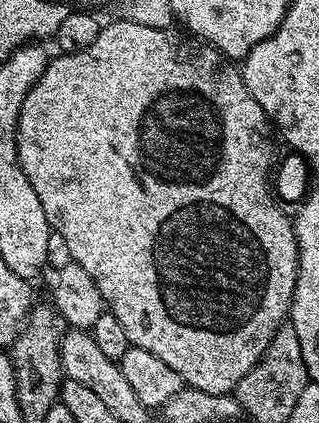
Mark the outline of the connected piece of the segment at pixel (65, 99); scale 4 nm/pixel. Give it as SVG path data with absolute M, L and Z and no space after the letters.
M136 20L106 21L95 44L83 48L83 52L58 53L50 57L45 71L27 92L19 112L19 164L27 180L31 180L35 196L39 196L43 212L47 212L52 233L63 236L67 249L71 251L72 262L79 264L79 268L84 268L91 280L95 280L108 313L123 324L130 346L138 346L151 352L151 356L159 356L163 364L179 372L186 387L199 392L232 395L239 380L255 368L275 332L289 318L297 283L297 234L293 231L290 215L288 218L281 211L282 203L271 193L269 169L273 166L273 142L269 139L269 117L251 96L247 84L241 79L240 69L232 61L215 47L175 31L173 28L147 28L147 24Z

